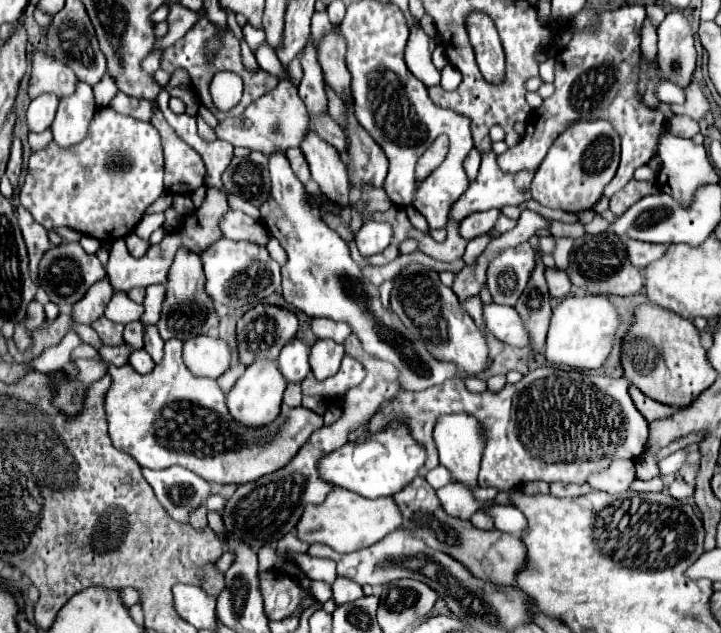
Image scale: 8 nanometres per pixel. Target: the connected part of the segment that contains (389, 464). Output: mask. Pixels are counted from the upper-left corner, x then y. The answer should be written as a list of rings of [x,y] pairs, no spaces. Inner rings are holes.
[[[398,421],[388,425],[388,429],[384,431],[370,435],[364,443],[348,441],[344,447],[326,453],[318,461],[318,473],[330,485],[344,487],[368,499],[376,499],[390,497],[396,491],[404,489],[416,477],[418,469],[424,465],[424,459],[424,447],[420,447],[420,443],[412,439],[408,425]]]

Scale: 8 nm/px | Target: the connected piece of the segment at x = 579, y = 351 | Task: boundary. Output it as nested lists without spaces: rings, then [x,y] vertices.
[[[568,295],[552,311],[550,331],[546,337],[546,361],[552,365],[568,365],[574,369],[598,369],[610,349],[616,333],[618,315],[608,297],[602,295]]]

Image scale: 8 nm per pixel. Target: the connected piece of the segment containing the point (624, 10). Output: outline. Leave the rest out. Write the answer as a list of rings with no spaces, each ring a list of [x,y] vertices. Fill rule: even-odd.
[[[642,5],[620,7],[598,15],[594,29],[584,29],[573,35],[562,53],[556,57],[556,91],[550,99],[544,99],[542,107],[534,109],[530,121],[526,121],[524,137],[506,153],[496,157],[496,163],[506,173],[520,169],[536,169],[554,139],[576,121],[606,119],[618,131],[621,153],[616,179],[608,183],[604,195],[610,199],[620,191],[640,165],[646,165],[658,151],[658,141],[664,133],[664,115],[658,109],[648,107],[638,93],[640,81],[640,31],[646,19]],[[620,37],[620,43],[616,39]]]

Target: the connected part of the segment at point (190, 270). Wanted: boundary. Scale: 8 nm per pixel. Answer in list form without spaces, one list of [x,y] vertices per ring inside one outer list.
[[[180,249],[170,267],[166,289],[168,289],[168,293],[166,293],[166,301],[162,307],[162,317],[156,325],[160,331],[160,337],[164,341],[168,341],[172,337],[186,341],[196,335],[208,335],[210,331],[214,331],[218,327],[218,315],[214,311],[212,299],[208,299],[208,295],[204,295],[204,271],[202,271],[200,255]]]

